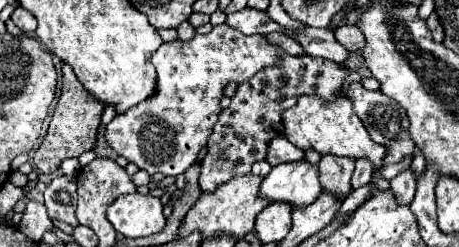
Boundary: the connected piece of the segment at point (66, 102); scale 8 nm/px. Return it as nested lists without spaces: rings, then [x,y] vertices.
[[[62,64],[62,90],[58,104],[54,108],[54,116],[50,120],[48,134],[40,148],[34,152],[34,164],[42,174],[52,174],[60,168],[66,158],[78,158],[82,152],[92,150],[96,146],[96,134],[100,126],[104,106],[96,98],[90,98],[90,92],[84,90],[82,82],[76,78],[74,70],[68,64]]]

